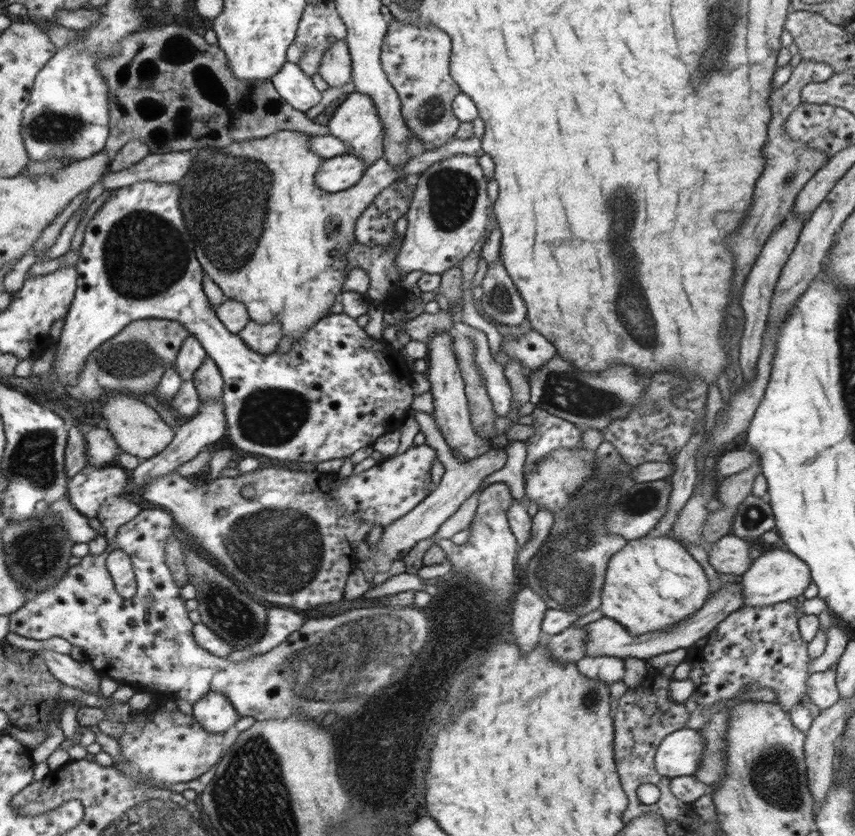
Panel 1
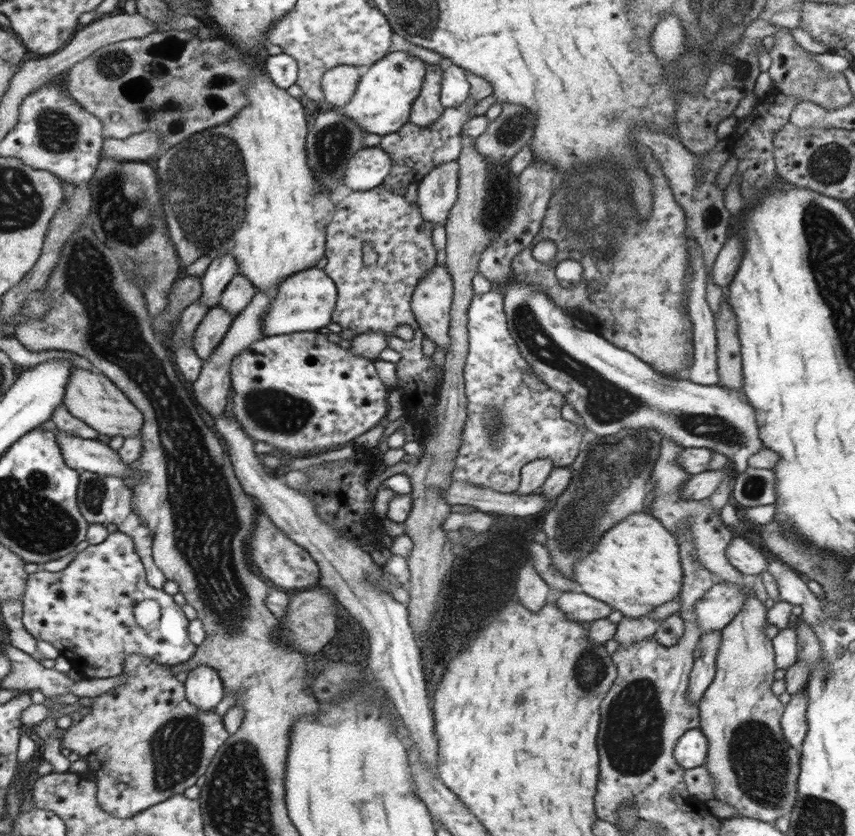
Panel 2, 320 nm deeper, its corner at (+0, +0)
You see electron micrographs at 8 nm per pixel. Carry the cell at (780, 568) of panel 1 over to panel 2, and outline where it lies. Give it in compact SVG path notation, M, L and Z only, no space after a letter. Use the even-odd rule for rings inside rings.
M716 583L706 591L694 607L697 626L704 632L722 630L740 612L745 591L738 585Z

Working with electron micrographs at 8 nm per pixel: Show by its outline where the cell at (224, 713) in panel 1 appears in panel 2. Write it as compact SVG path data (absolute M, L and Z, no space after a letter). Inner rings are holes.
M205 664L195 666L187 674L185 692L194 706L205 711L214 710L225 697L223 682L217 670Z

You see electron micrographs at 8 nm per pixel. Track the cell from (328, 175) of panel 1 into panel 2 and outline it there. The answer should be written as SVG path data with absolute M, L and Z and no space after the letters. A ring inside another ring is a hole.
M381 146L364 147L348 161L343 184L353 191L369 191L382 185L393 160Z

